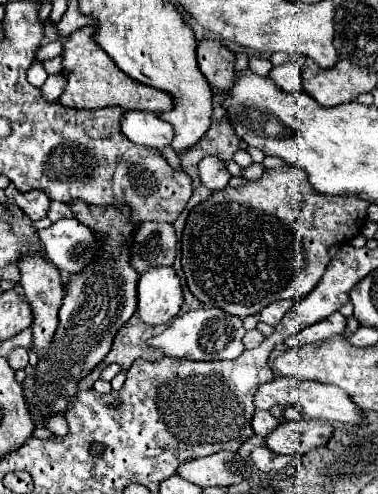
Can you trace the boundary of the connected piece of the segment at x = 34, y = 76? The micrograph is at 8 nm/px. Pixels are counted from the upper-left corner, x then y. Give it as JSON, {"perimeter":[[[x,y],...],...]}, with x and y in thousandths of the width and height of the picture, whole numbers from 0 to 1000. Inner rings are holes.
{"perimeter":[[[90,123],[85,134],[74,138],[74,166],[85,170],[85,174],[95,174],[95,178],[106,178],[111,170],[116,170],[116,162],[127,158],[127,150],[122,150],[119,140],[114,136],[114,126]]]}

